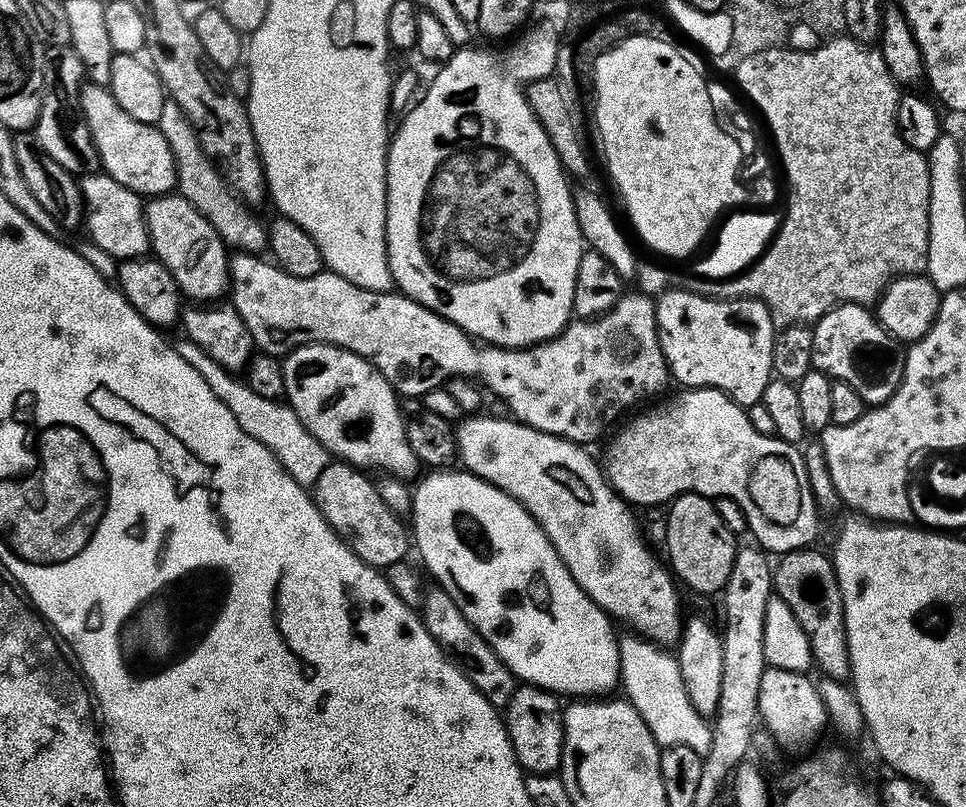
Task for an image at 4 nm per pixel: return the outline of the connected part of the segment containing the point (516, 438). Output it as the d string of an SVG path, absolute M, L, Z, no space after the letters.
M472 414L455 425L456 450L463 467L478 478L498 486L514 498L542 526L546 538L558 550L558 558L570 570L574 582L613 621L629 624L633 633L661 646L672 646L679 641L684 630L685 617L680 616L680 596L676 593L677 581L673 573L648 549L640 537L640 524L628 501L612 489L601 465L592 461L587 447L538 431L515 418L503 420L500 416Z

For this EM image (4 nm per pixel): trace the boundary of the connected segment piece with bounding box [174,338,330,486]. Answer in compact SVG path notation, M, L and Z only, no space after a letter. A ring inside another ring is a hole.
M180 338L174 346L178 354L182 354L182 358L186 358L186 362L194 366L194 370L198 370L198 375L210 385L210 390L214 390L214 395L225 404L226 410L234 414L238 426L242 426L242 430L246 430L250 438L258 438L258 442L262 442L262 446L266 446L266 450L270 450L270 454L278 458L278 462L284 467L286 474L294 478L294 482L305 486L318 482L318 474L322 474L322 470L326 470L330 462L330 453L326 446L318 442L318 438L314 438L314 434L310 434L310 430L306 430L306 426L302 426L302 418L294 414L291 406L283 399L271 400L262 398L262 394L254 394L247 379L218 366L218 362L214 362L214 358L210 358L210 354L206 354L206 350L202 350L202 346L198 346L193 340Z

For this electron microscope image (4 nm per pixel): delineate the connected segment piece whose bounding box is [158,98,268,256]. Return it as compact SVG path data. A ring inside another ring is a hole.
M170 98L165 99L158 127L163 138L166 138L166 143L170 146L170 151L173 154L174 166L176 167L176 188L179 195L184 196L186 202L190 202L190 206L194 206L194 210L198 210L198 214L202 214L202 218L206 218L206 222L210 222L210 226L214 226L214 230L218 230L218 234L229 249L235 250L237 253L248 252L251 256L260 256L267 253L268 230L265 221L260 221L252 213L255 211L229 188L228 181L220 175L220 169L212 163L212 159L202 150L190 122L186 118L186 114L182 114L178 102L174 102Z

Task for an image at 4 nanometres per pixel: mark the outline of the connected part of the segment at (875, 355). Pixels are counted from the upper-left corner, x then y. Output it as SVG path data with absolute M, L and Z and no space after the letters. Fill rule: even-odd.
M837 304L831 308L812 328L814 354L812 366L815 371L825 372L833 381L841 380L846 386L854 386L865 405L875 406L886 403L898 390L904 377L905 349L880 325L880 321L863 304Z

